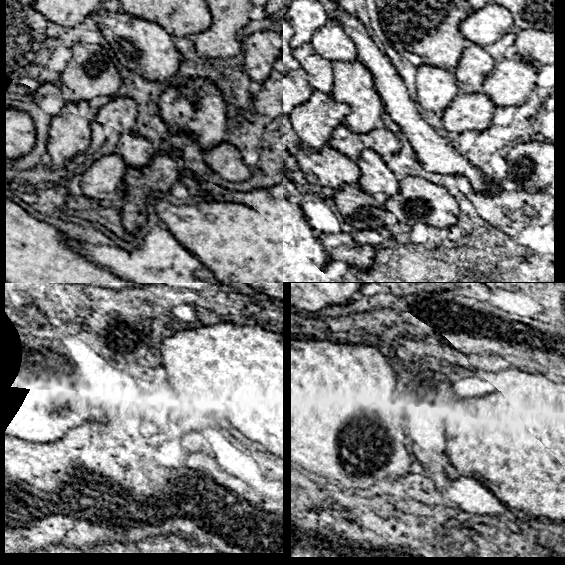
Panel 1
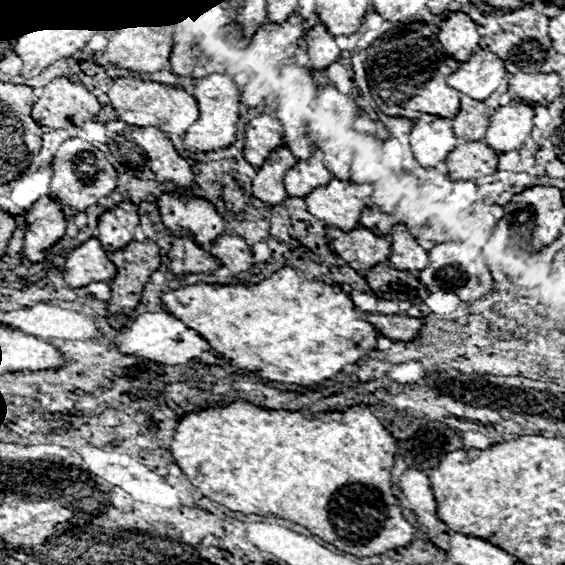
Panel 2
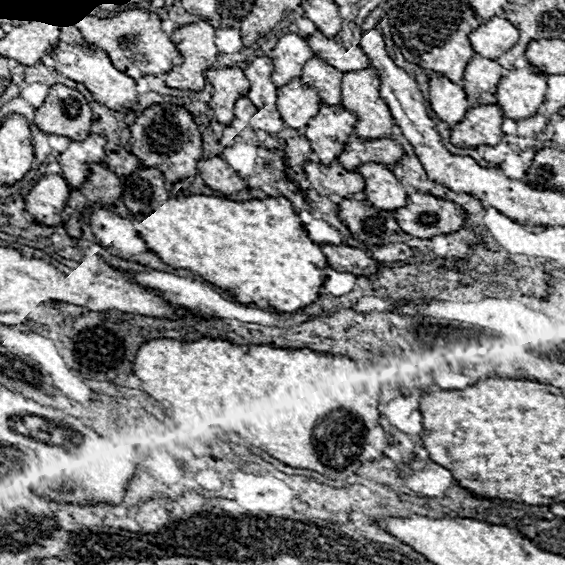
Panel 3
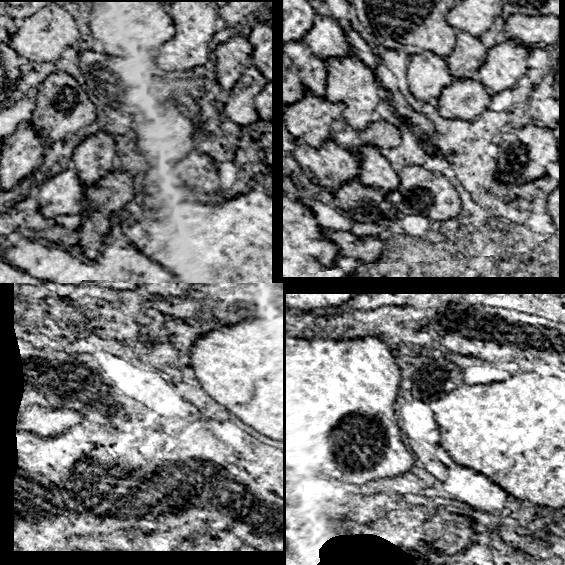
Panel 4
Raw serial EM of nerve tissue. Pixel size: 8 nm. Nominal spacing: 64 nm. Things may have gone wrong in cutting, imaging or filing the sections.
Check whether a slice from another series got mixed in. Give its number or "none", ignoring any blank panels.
none

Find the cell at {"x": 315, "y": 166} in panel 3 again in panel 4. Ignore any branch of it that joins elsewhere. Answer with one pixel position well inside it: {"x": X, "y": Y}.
{"x": 329, "y": 166}

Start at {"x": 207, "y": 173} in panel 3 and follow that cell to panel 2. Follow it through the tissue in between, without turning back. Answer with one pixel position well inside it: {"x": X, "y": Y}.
{"x": 236, "y": 255}

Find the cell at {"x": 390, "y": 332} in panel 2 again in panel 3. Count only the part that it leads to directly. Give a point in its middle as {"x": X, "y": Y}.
{"x": 339, "y": 257}

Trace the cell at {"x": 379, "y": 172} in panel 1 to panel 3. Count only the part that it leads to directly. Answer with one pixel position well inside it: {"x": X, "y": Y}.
{"x": 381, "y": 187}

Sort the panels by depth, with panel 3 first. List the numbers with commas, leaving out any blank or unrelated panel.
3, 1, 4, 2

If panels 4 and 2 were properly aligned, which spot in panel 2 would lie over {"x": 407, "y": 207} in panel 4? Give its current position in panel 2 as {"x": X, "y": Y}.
{"x": 434, "y": 285}

